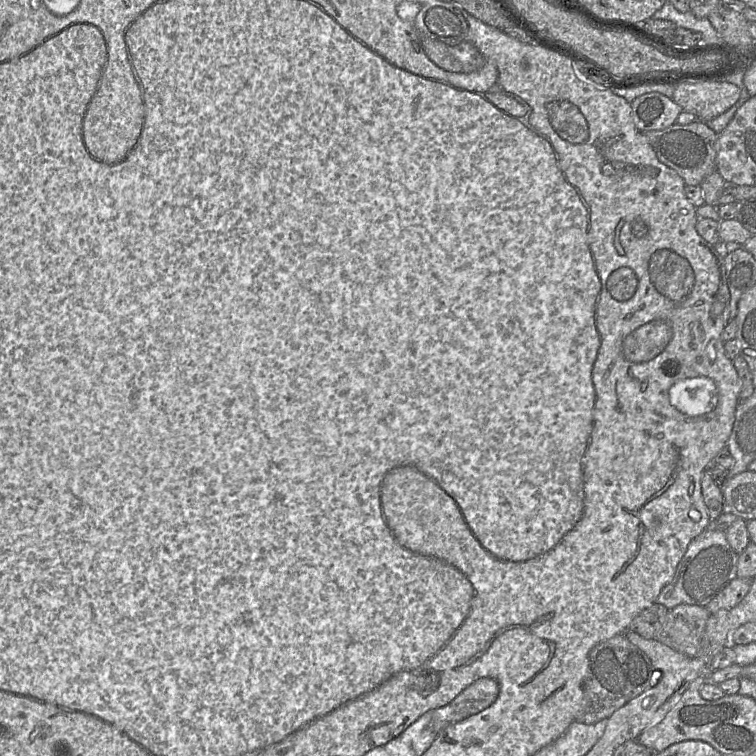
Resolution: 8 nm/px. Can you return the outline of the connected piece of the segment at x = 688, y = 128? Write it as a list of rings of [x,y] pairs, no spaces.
[[[694,121],[688,125],[673,124],[664,130],[642,132],[656,152],[658,159],[673,169],[687,186],[700,186],[716,170],[717,134],[706,122]]]

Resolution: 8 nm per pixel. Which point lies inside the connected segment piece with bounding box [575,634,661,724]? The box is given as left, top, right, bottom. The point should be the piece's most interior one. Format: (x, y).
(618, 671)

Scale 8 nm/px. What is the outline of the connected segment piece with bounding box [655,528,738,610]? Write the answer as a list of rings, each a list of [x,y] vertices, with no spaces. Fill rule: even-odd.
[[[705,528],[687,546],[675,575],[660,591],[655,602],[668,610],[680,604],[706,606],[726,585],[737,577],[738,555],[730,547],[725,533]]]

